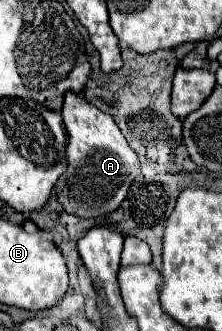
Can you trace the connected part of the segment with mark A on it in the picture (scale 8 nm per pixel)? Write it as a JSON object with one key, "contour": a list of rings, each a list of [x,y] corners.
{"contour":[[[67,93],[63,103],[63,123],[69,135],[67,169],[55,183],[55,193],[63,209],[77,217],[99,217],[115,211],[127,197],[129,185],[139,175],[137,153],[129,147],[111,115],[87,103],[83,95]]]}

